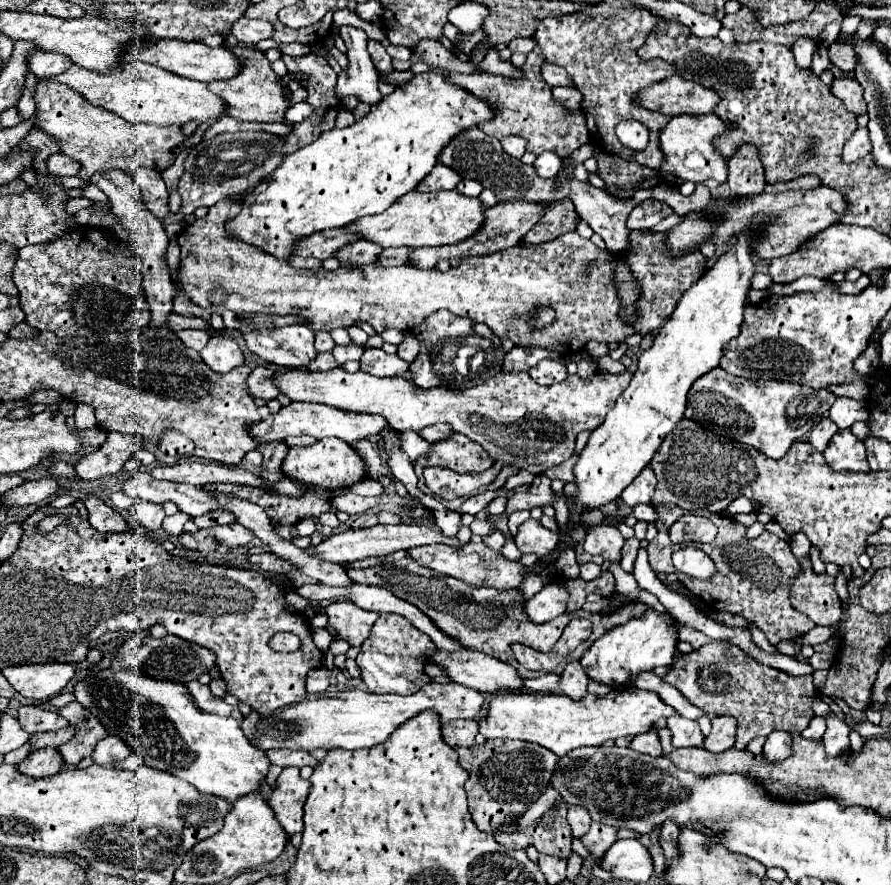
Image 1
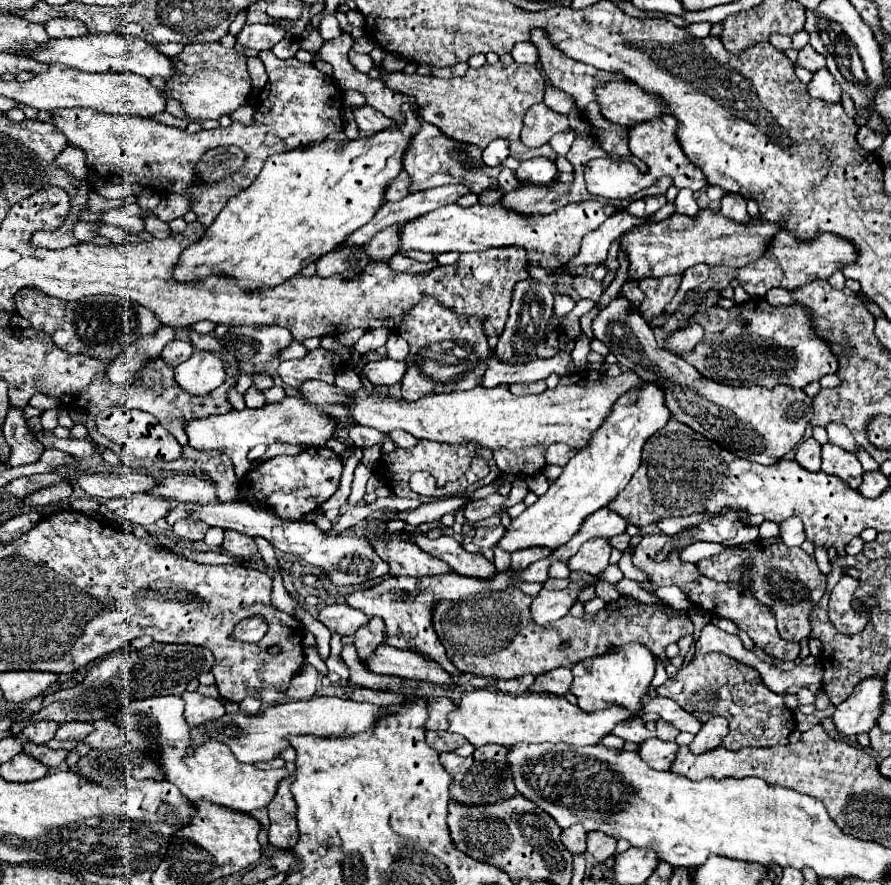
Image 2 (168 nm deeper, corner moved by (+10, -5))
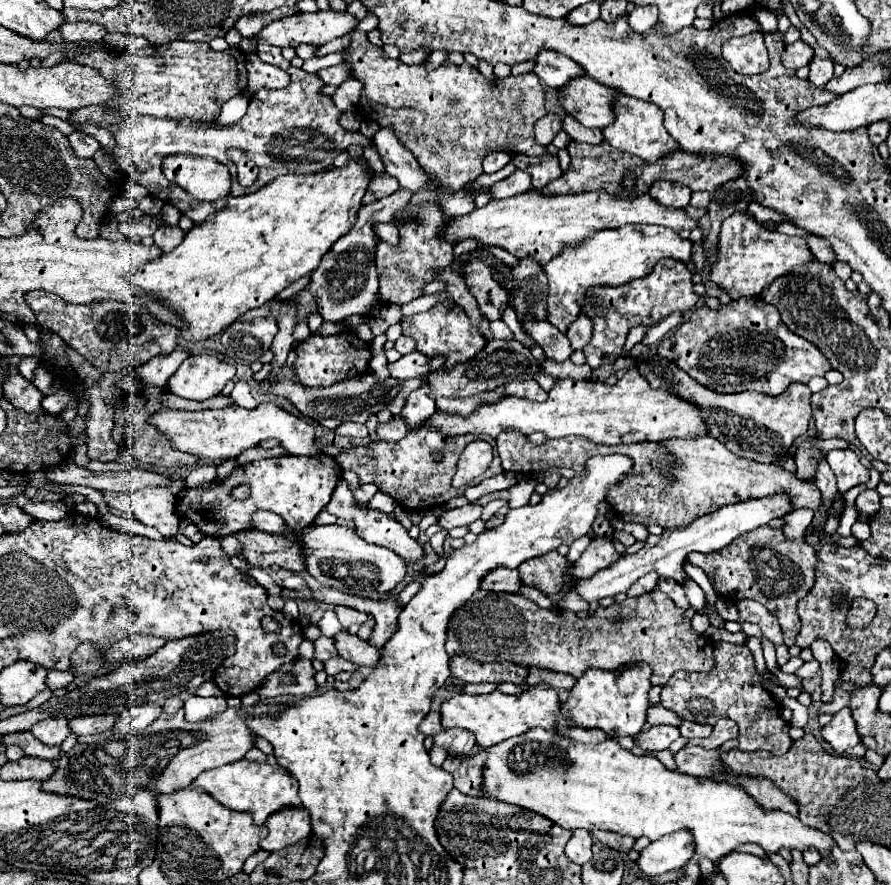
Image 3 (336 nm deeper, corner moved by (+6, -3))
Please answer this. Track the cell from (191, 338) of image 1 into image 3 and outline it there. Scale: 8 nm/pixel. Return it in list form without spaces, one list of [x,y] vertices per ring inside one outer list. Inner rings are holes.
[[[174,350],[170,354],[154,356],[154,360],[148,360],[148,364],[142,364],[136,368],[138,376],[142,378],[142,384],[158,384],[164,386],[168,378],[176,372],[176,368],[188,358],[188,352]]]

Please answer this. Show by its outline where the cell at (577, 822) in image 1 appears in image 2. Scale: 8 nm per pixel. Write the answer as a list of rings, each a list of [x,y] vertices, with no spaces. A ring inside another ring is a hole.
[[[574,824],[566,830],[562,830],[562,844],[572,856],[586,852],[586,830],[580,824]]]

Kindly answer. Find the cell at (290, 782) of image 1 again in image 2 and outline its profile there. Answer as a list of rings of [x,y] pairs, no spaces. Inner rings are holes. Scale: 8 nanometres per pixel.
[[[284,778],[278,786],[274,800],[268,804],[270,816],[270,832],[268,842],[274,848],[290,850],[298,842],[298,826],[296,826],[296,802],[290,792],[292,778]]]

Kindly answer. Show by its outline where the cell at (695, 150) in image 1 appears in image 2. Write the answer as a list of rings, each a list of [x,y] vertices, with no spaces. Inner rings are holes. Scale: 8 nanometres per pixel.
[[[660,116],[654,120],[646,120],[640,122],[638,126],[632,126],[628,130],[628,146],[632,156],[640,158],[648,170],[650,170],[650,180],[656,182],[662,176],[670,176],[676,188],[690,188],[692,192],[702,190],[706,186],[706,178],[702,174],[702,170],[698,170],[698,166],[694,166],[686,154],[682,152],[678,140],[676,140],[676,120],[672,116]]]

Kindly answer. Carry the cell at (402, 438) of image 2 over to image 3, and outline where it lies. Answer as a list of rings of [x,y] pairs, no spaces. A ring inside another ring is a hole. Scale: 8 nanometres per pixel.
[[[392,418],[388,424],[378,424],[376,432],[378,432],[378,438],[384,438],[384,440],[402,440],[402,436],[410,432],[410,428],[402,424],[400,418]]]

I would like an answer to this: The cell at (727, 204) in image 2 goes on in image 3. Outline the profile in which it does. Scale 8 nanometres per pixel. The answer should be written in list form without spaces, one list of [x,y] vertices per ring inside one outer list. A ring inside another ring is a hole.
[[[734,212],[728,216],[722,222],[718,240],[718,256],[712,266],[710,280],[726,288],[734,300],[742,296],[760,296],[766,284],[772,284],[776,278],[790,274],[796,266],[808,266],[816,262],[816,256],[810,252],[804,238],[772,234],[746,212]]]

